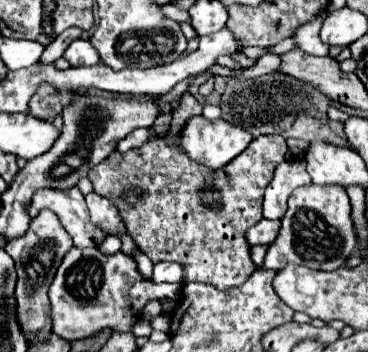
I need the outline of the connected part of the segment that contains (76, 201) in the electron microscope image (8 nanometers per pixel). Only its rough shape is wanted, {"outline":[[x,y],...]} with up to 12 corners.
{"outline":[[36,191],[28,213],[58,215],[76,247],[98,247],[108,235],[90,221],[84,195]]}

